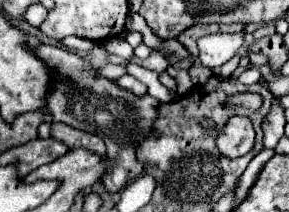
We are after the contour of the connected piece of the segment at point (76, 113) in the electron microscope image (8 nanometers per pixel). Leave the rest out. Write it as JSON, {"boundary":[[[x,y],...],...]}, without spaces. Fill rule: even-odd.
{"boundary":[[[40,45],[36,51],[42,61],[46,61],[50,67],[58,71],[56,85],[52,93],[48,95],[48,113],[52,121],[62,121],[74,129],[82,129],[94,135],[108,137],[108,171],[102,183],[106,185],[108,191],[120,191],[124,189],[132,179],[144,173],[144,163],[136,159],[136,147],[150,137],[154,119],[156,119],[156,109],[158,109],[158,99],[144,95],[136,97],[122,87],[118,87],[114,81],[108,79],[98,79],[92,63],[72,51],[52,47],[52,45]]]}

